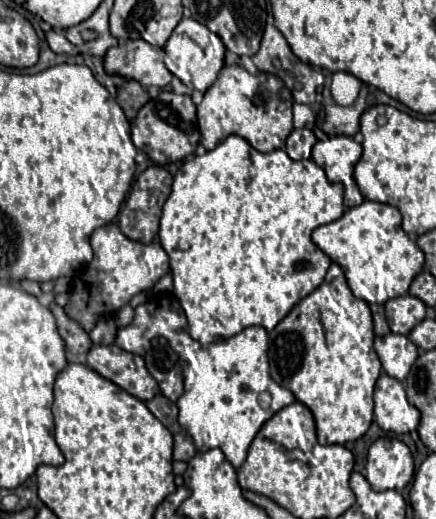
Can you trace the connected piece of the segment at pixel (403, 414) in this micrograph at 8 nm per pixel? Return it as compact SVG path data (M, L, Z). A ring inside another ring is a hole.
M380 374L374 388L374 421L386 432L406 434L416 430L420 412L408 404L400 380Z

